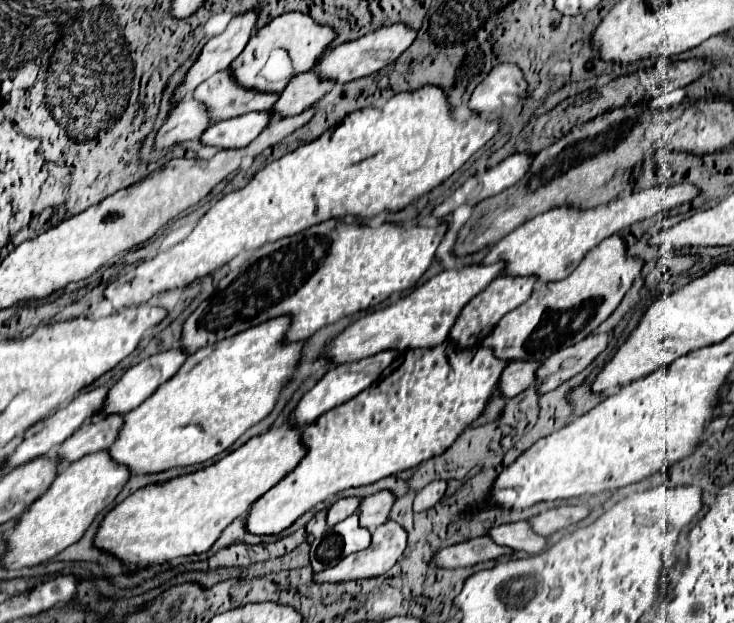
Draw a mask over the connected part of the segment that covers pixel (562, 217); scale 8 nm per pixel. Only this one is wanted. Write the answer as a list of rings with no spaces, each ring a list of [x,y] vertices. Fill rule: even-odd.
[[[687,182],[671,184],[671,186],[657,184],[653,188],[621,196],[621,198],[611,200],[609,204],[597,206],[597,208],[579,210],[575,206],[561,206],[561,208],[549,210],[549,212],[539,214],[533,220],[521,224],[511,234],[501,238],[493,248],[505,248],[501,258],[507,262],[507,268],[503,274],[515,274],[515,276],[535,274],[541,282],[561,280],[567,274],[571,274],[571,270],[575,270],[575,266],[579,266],[583,256],[589,250],[593,250],[595,246],[599,246],[601,240],[629,228],[631,224],[635,224],[639,220],[651,218],[653,214],[657,214],[661,210],[677,208],[683,202],[689,202],[699,194],[701,194],[699,186],[687,184]]]

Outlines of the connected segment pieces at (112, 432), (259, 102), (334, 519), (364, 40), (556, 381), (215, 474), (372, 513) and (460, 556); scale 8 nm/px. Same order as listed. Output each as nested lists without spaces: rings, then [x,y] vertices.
[[[123,414],[99,416],[83,424],[71,438],[67,438],[59,448],[63,462],[75,462],[91,452],[105,450],[119,436],[119,426],[123,426]]]
[[[223,70],[219,74],[213,74],[203,84],[199,84],[193,92],[193,98],[197,102],[203,102],[203,106],[207,106],[211,122],[219,122],[247,112],[269,110],[275,104],[275,98],[279,98],[279,94],[239,88],[231,80],[231,72]]]
[[[349,496],[349,498],[337,500],[337,502],[329,508],[329,512],[327,512],[329,526],[335,526],[337,522],[341,522],[341,520],[345,520],[347,516],[355,514],[355,512],[359,510],[359,500],[361,500],[359,496]]]
[[[405,24],[385,26],[371,34],[361,36],[357,40],[343,42],[343,44],[335,46],[333,50],[327,50],[319,58],[319,62],[315,62],[315,70],[319,70],[319,74],[323,74],[323,78],[335,78],[335,82],[349,82],[349,80],[355,80],[361,76],[369,76],[369,74],[381,70],[383,66],[387,66],[389,62],[397,60],[399,54],[405,52],[413,40],[415,40],[415,32],[411,28],[407,28]]]
[[[613,332],[593,334],[593,336],[583,338],[575,346],[567,346],[563,350],[557,350],[555,354],[551,354],[537,370],[535,384],[541,390],[541,394],[557,388],[565,380],[573,378],[583,368],[587,368],[609,346],[611,336],[613,336]]]
[[[285,422],[279,428],[271,428],[259,436],[253,436],[243,446],[229,452],[225,458],[211,466],[205,466],[191,474],[175,476],[161,484],[149,484],[145,488],[139,488],[105,516],[95,536],[95,546],[119,556],[123,562],[127,562],[129,570],[133,570],[135,566],[149,566],[157,562],[163,564],[177,556],[207,552],[235,518],[243,516],[267,490],[271,490],[283,476],[295,470],[299,460],[303,460],[303,456],[307,454],[307,446],[303,444],[301,436],[301,426],[291,426],[291,422]]]
[[[381,490],[361,502],[361,526],[375,530],[379,524],[389,520],[391,508],[395,504],[395,494],[391,490]]]
[[[479,536],[479,538],[471,538],[467,542],[459,542],[455,546],[447,546],[443,550],[439,550],[437,554],[433,554],[431,558],[431,566],[439,566],[439,568],[459,568],[459,566],[475,566],[477,562],[485,562],[485,560],[493,560],[497,556],[503,554],[511,554],[511,548],[499,546],[495,544],[489,536]]]

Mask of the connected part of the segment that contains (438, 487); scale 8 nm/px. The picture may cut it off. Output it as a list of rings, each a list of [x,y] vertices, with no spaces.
[[[435,480],[435,482],[427,484],[423,490],[417,492],[417,498],[413,502],[413,510],[423,512],[423,510],[433,508],[437,502],[441,502],[441,498],[445,496],[445,490],[447,490],[445,480]]]

